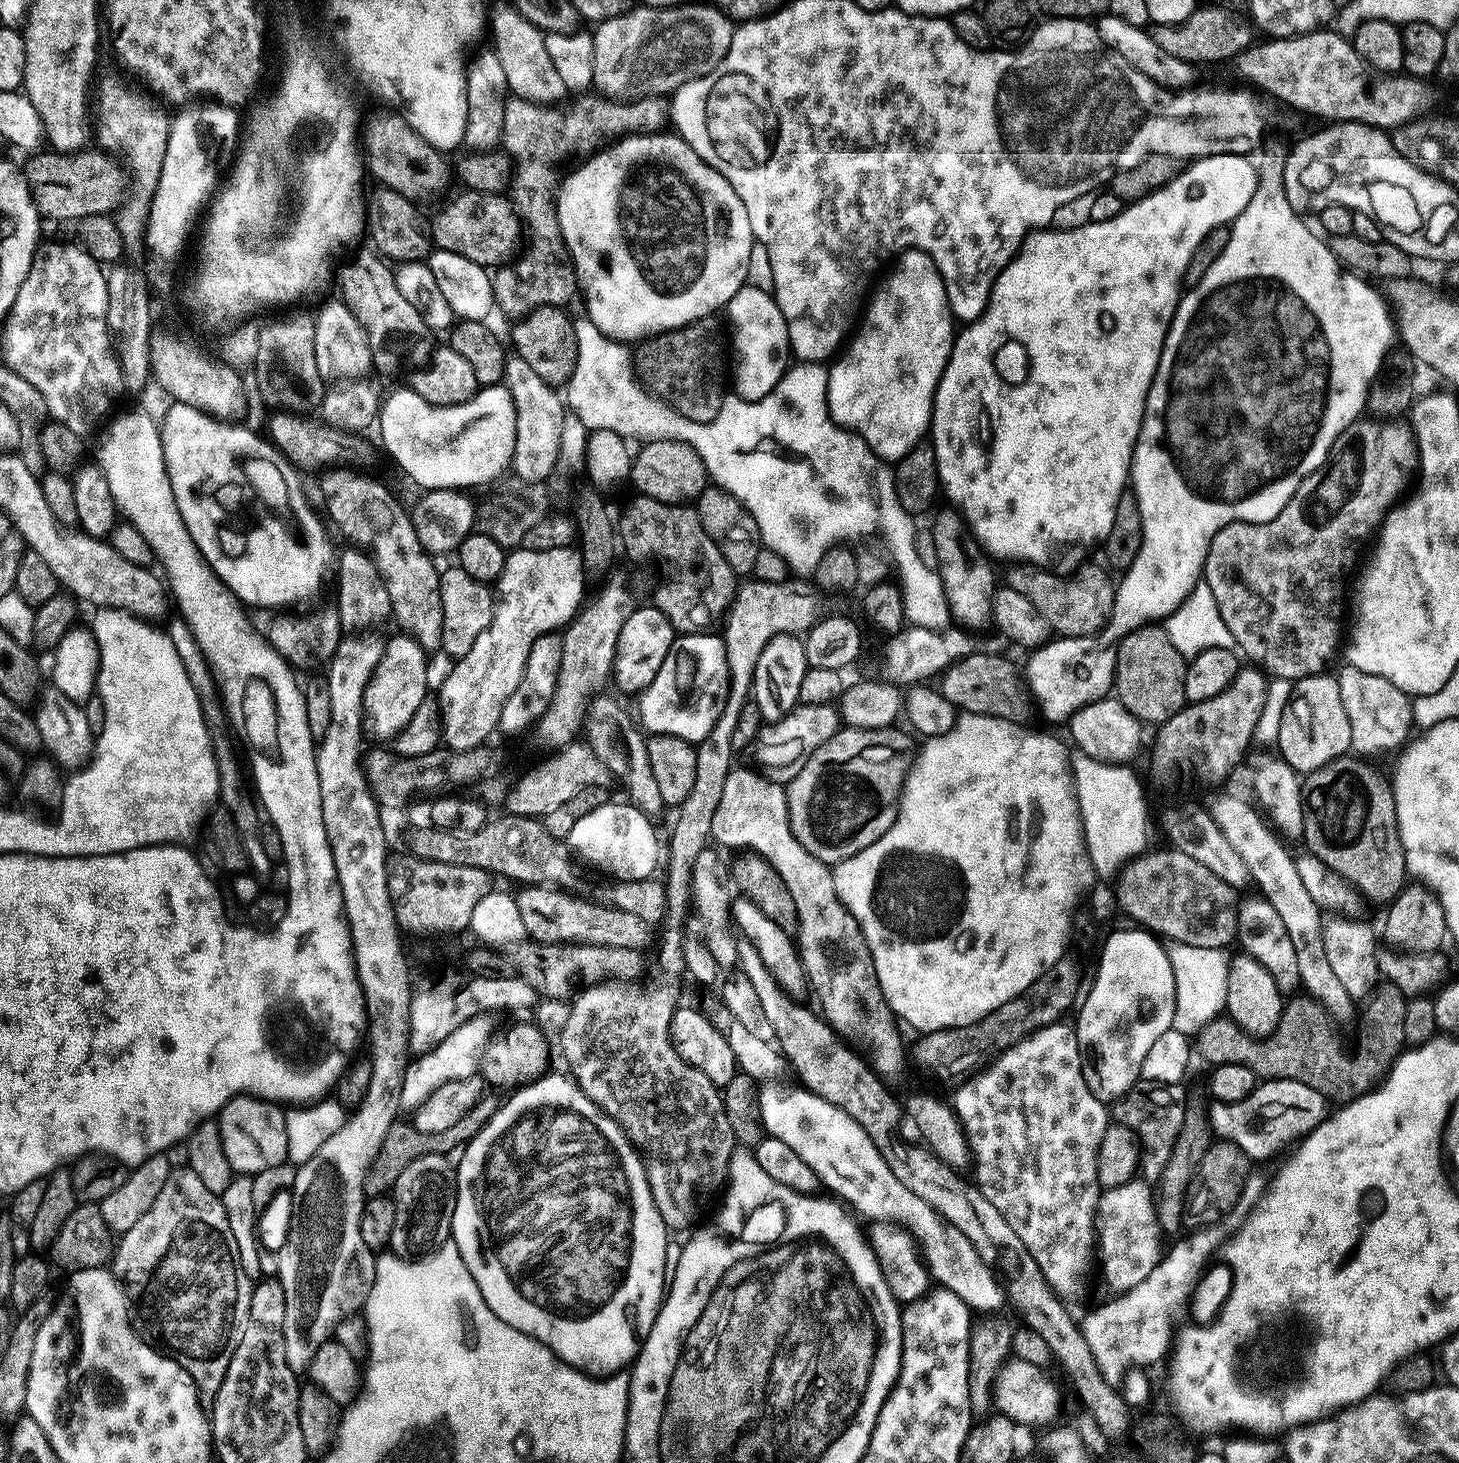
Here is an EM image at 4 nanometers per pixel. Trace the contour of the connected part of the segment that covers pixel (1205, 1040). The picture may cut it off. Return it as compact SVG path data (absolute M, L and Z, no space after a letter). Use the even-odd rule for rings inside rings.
M1307 994L1299 995L1285 1003L1278 1026L1269 1036L1263 1038L1246 1035L1230 1018L1210 1021L1198 1033L1201 1054L1212 1066L1241 1064L1250 1066L1257 1078L1302 1082L1302 1086L1318 1090L1318 1094L1325 1101L1351 1102L1356 1097L1373 1091L1374 1085L1385 1075L1390 1057L1397 1051L1395 1048L1405 1043L1404 1016L1385 1015L1383 1012L1372 1010L1368 1016L1368 1028L1360 1032L1360 1053L1352 1057L1340 1049L1340 1044L1328 1025L1329 1017L1320 1007L1320 1003Z

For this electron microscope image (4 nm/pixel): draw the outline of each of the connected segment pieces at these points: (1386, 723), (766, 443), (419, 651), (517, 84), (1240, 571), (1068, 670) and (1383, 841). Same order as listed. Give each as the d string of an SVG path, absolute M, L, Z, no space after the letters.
M1344 666L1338 672L1338 679L1342 690L1342 706L1346 706L1346 718L1350 718L1353 753L1376 756L1391 748L1399 749L1409 739L1408 731L1413 731L1414 725L1412 700L1407 692L1378 674L1366 674L1351 666Z
M796 362L789 367L782 379L774 386L774 390L770 395L764 396L761 400L742 400L735 394L725 395L720 401L720 408L717 409L715 416L712 418L712 428L704 428L704 432L696 432L696 436L700 436L700 448L696 451L702 458L702 462L706 466L709 477L715 479L720 476L721 484L731 496L737 496L744 505L750 510L750 514L754 518L754 522L760 531L760 538L763 547L774 550L774 554L778 554L788 564L789 569L793 573L796 572L800 576L811 577L815 573L818 562L827 554L829 548L835 548L841 542L856 538L866 538L866 530L864 530L864 520L866 516L872 518L880 518L884 502L899 506L896 497L896 482L893 471L889 468L878 474L878 490L880 490L880 500L882 504L870 504L870 480L872 480L872 472L876 468L876 464L880 461L880 457L873 452L862 437L854 432L848 431L846 428L840 427L835 420L828 414L828 368L820 362Z
M400 644L400 652L396 652L396 656L400 656L404 664L412 664L412 668L380 668L380 676L375 676L376 680L372 677L368 680L372 688L367 685L364 688L363 731L369 737L372 735L376 742L388 742L395 738L406 722L414 718L412 708L418 710L426 699L427 692L424 691L428 688L428 676L424 673L425 650L419 644Z
M510 9L504 10L498 13L495 18L490 22L490 34L492 30L492 36L494 38L494 45L492 45L493 51L499 58L502 69L504 69L504 76L507 89L511 89L512 94L520 100L530 101L532 104L537 106L549 106L567 95L567 88L562 78L558 75L558 70L555 70L553 59L549 56L549 51L546 50L545 46L545 35L540 29L534 27L530 21L522 18L519 12Z
M1361 418L1356 420L1342 434L1336 436L1332 443L1332 449L1323 457L1324 464L1317 463L1313 467L1312 473L1294 490L1290 502L1282 506L1282 510L1274 518L1270 518L1261 524L1228 524L1221 530L1215 538L1212 539L1208 557L1204 563L1202 573L1203 583L1210 586L1210 594L1214 594L1214 602L1220 611L1222 622L1226 622L1226 630L1234 634L1236 648L1239 649L1245 657L1249 656L1251 663L1255 667L1263 670L1269 677L1277 676L1280 680L1295 682L1302 679L1303 676L1319 676L1325 671L1324 668L1336 656L1336 651L1341 651L1342 640L1340 644L1340 603L1344 600L1344 576L1340 572L1348 572L1356 564L1356 559L1360 556L1360 547L1371 541L1377 535L1378 529L1383 525L1384 519L1389 512L1396 507L1400 496L1404 492L1404 487L1408 483L1413 483L1414 477L1418 472L1418 461L1420 459L1420 449L1416 433L1411 423L1404 424L1400 418Z
M1103 635L1065 636L1038 647L1028 660L1026 684L1040 699L1040 708L1050 720L1067 721L1079 708L1105 699L1116 678L1116 649Z
M1372 772L1366 780L1368 813L1362 834L1350 846L1320 848L1318 857L1325 869L1337 872L1357 891L1376 900L1392 900L1400 895L1406 884L1404 851L1396 830L1396 804L1392 800L1392 785L1387 775Z

